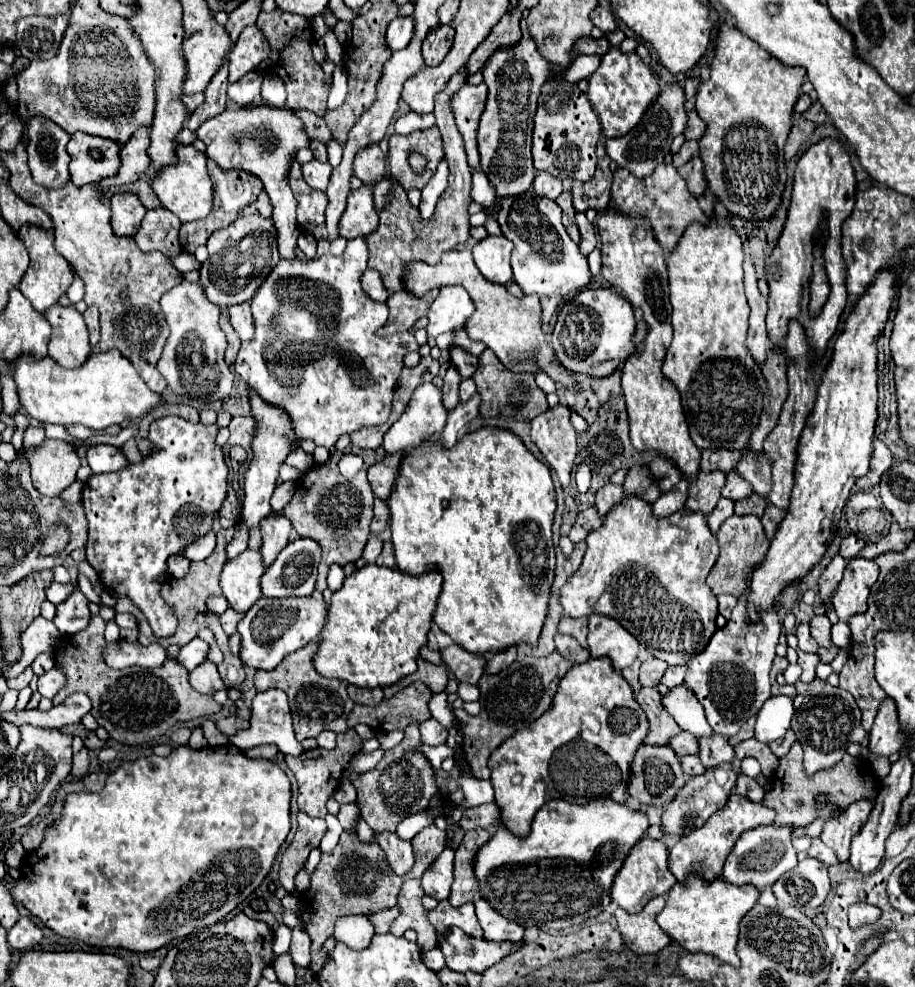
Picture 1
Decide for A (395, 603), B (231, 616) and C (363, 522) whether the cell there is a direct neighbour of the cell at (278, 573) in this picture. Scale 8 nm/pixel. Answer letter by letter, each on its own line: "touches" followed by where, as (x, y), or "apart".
A: apart
B: apart
C: touches (315, 542)

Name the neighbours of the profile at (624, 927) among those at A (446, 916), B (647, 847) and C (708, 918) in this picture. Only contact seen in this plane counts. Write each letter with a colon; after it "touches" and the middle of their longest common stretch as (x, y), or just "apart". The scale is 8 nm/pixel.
A: apart
B: touches (641, 909)
C: touches (657, 921)

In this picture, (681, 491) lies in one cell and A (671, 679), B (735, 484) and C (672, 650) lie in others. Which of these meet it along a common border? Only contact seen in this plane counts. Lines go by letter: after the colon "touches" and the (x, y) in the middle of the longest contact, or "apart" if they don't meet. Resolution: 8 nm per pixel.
A: apart
B: apart
C: touches (664, 516)

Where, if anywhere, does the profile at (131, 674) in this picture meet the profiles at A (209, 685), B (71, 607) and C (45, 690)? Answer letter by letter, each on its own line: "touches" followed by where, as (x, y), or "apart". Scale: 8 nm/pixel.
A: touches (195, 687)
B: touches (79, 631)
C: touches (65, 682)

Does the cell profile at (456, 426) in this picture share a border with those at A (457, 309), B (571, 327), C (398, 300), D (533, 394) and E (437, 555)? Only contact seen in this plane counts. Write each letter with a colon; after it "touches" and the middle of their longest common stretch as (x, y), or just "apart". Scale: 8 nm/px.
A: apart
B: apart
C: apart
D: touches (480, 402)
E: touches (445, 445)

